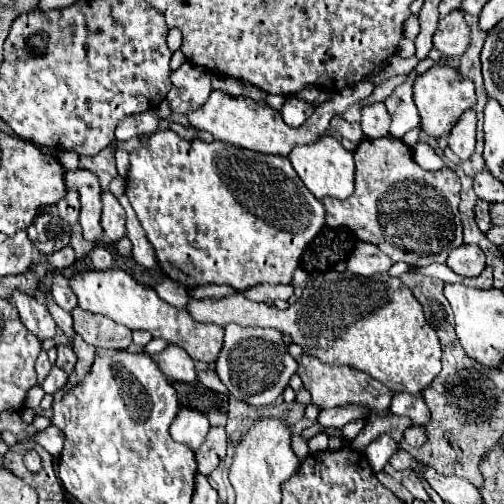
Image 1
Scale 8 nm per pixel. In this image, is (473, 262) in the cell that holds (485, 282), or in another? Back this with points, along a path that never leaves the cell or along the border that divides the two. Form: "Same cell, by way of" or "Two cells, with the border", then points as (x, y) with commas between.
Two cells, with the border (463, 278), (475, 277), (476, 275), (482, 273), (482, 271), (487, 266)

